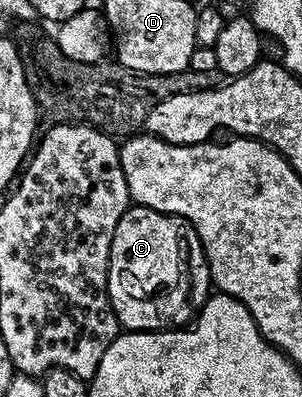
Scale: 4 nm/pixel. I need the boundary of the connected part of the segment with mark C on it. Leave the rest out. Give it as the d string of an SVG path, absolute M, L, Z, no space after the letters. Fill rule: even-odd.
M139 204L126 209L115 227L109 252L109 298L118 322L129 331L164 331L185 327L211 296L209 265L199 235L184 217L160 213Z

